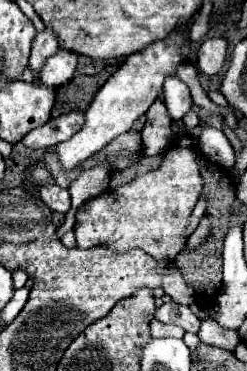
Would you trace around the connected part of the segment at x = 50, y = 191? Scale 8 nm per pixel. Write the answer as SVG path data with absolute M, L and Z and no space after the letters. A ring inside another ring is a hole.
M44 185L40 189L40 199L58 213L66 213L70 209L70 193L58 185Z

